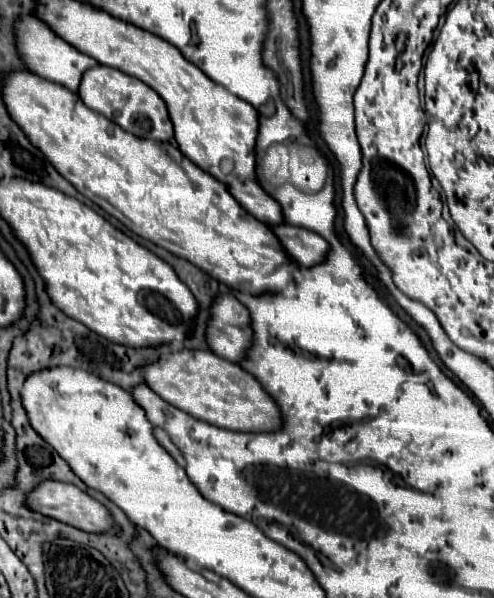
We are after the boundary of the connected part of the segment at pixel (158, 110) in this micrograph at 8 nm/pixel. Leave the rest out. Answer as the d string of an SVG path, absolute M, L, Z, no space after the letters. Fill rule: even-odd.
M96 65L96 67L88 69L82 77L78 95L86 107L102 113L106 119L118 123L124 131L128 131L136 137L156 139L156 141L170 141L174 137L172 121L170 121L164 99L152 87L142 83L140 79L126 75L114 67Z

